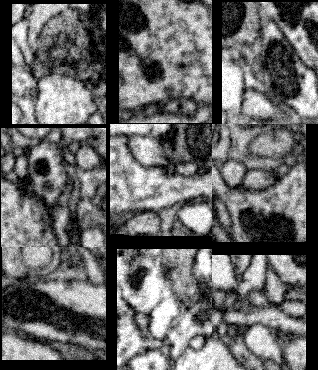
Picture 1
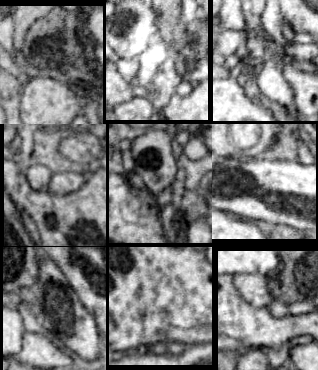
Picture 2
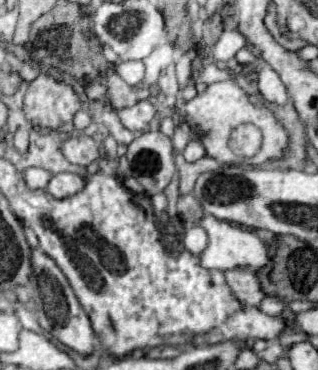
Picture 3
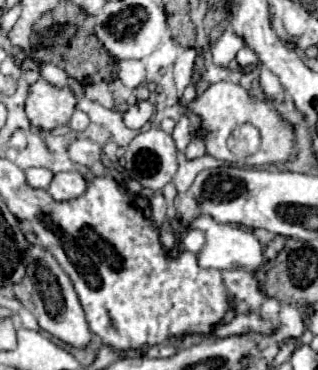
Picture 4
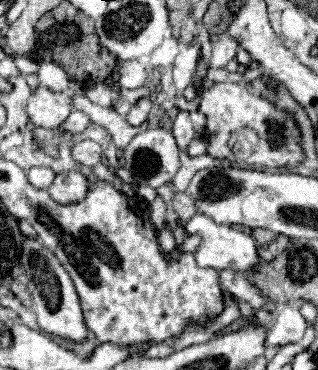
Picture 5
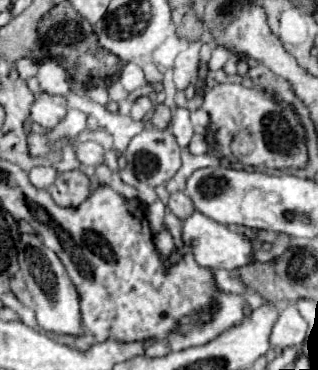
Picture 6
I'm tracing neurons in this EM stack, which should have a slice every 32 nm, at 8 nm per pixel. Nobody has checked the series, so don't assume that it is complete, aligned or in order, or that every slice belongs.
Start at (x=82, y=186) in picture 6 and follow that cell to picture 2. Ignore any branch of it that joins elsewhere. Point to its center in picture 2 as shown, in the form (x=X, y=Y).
(x=62, y=183)

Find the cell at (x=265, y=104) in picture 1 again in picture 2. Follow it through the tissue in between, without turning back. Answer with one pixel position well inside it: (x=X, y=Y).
(x=38, y=352)

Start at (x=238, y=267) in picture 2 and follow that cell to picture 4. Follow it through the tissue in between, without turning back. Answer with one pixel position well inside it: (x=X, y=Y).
(x=225, y=247)

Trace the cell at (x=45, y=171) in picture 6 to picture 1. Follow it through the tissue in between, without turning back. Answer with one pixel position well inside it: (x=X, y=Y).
(x=233, y=172)

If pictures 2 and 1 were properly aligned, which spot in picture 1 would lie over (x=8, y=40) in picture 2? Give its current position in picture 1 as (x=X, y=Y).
(x=22, y=39)

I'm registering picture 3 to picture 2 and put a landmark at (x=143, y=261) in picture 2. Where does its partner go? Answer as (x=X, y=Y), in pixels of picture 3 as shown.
(x=140, y=266)

